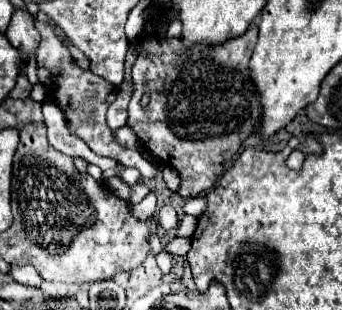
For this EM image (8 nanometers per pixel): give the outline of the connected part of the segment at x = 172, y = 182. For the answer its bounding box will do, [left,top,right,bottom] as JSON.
[162,166,181,193]

